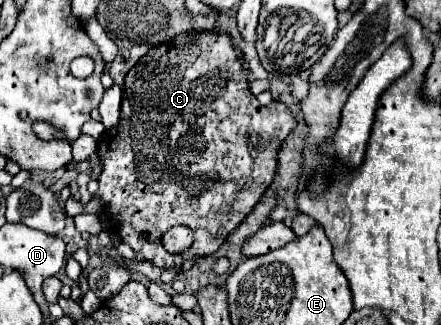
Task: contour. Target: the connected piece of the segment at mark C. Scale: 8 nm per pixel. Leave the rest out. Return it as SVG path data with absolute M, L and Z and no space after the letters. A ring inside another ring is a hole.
M181 34L175 40L171 40L169 44L159 44L157 48L149 50L149 54L145 58L141 58L137 62L137 66L127 74L125 78L125 86L123 86L123 104L121 104L121 122L115 128L109 128L101 134L99 144L97 144L97 154L101 160L101 174L99 174L99 190L95 192L95 198L101 200L101 216L103 220L109 224L109 230L125 244L129 244L139 256L143 256L147 262L159 266L159 268L175 268L181 266L185 260L197 260L201 256L209 256L213 254L223 242L225 238L243 222L243 218L253 210L253 206L261 200L261 196L265 194L265 190L269 188L269 184L273 182L275 174L277 174L277 152L281 142L287 138L289 132L293 132L293 128L297 126L297 116L289 110L287 104L283 102L271 102L269 106L261 106L257 102L257 98L251 94L249 90L249 82L247 82L247 72L243 68L243 60L239 56L239 52L231 46L231 40L227 34ZM177 224L185 224L189 228L195 230L195 242L189 250L185 250L183 254L169 254L163 246L161 246L161 236ZM143 232L149 232L149 240L141 240L139 236Z

